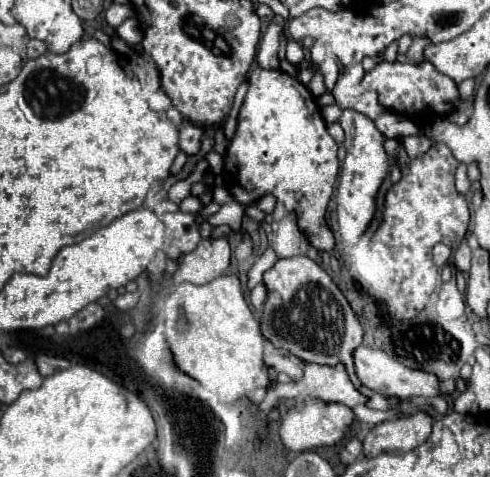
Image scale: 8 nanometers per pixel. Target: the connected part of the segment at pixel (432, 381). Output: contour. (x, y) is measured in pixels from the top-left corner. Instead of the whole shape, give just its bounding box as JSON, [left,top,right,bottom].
[354,346,440,400]

